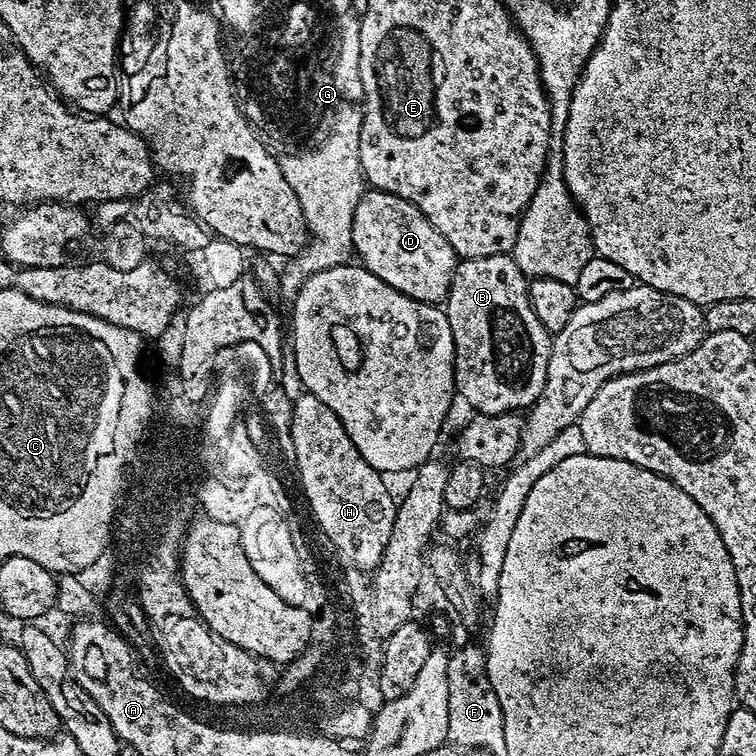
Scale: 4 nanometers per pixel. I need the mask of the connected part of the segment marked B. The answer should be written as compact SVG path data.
M511 255L461 259L457 263L448 291L446 311L450 334L454 338L455 391L466 398L466 402L470 402L473 413L493 416L527 410L542 394L542 386L546 386L546 366L550 366L552 336L546 326L538 322L534 306L530 306L529 283L529 277L525 276Z

